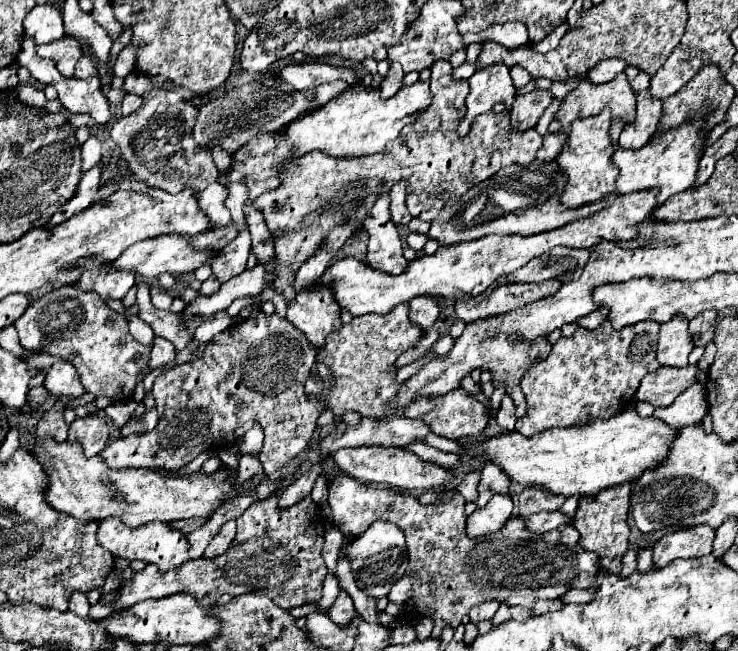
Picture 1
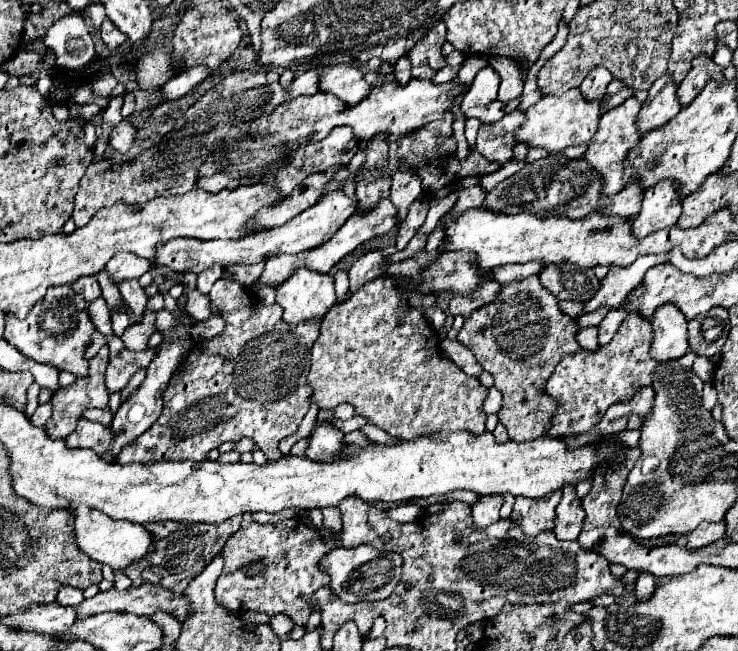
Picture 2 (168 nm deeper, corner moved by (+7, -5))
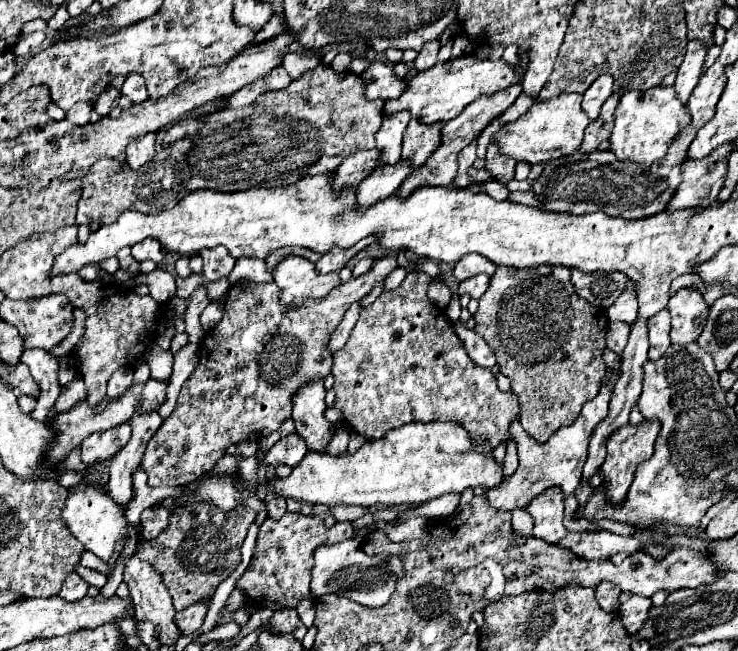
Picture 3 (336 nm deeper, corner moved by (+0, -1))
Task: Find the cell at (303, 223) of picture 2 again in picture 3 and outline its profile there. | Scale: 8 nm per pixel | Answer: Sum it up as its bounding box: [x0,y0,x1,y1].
[355,161,411,207]

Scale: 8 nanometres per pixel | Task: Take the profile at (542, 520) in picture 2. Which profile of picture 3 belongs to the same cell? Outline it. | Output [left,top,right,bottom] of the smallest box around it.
[527,487,567,543]

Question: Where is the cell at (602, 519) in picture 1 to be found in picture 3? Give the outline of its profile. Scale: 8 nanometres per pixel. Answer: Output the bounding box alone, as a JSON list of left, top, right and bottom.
[601,421,659,505]

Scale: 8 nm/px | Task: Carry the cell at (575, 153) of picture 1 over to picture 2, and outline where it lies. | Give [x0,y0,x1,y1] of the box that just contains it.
[584,95,644,195]

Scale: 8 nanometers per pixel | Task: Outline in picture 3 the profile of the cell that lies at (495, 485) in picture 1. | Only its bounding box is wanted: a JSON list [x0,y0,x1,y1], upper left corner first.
[513,509,531,537]

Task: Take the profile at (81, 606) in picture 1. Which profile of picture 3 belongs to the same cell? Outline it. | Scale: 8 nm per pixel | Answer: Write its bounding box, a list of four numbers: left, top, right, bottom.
[59,573,89,601]

